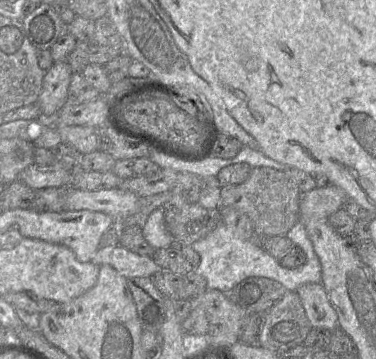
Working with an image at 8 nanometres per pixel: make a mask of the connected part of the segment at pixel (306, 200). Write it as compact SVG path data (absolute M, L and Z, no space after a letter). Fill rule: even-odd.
M334 184L300 194L299 222L306 225L311 219L328 218L348 200L347 193Z

